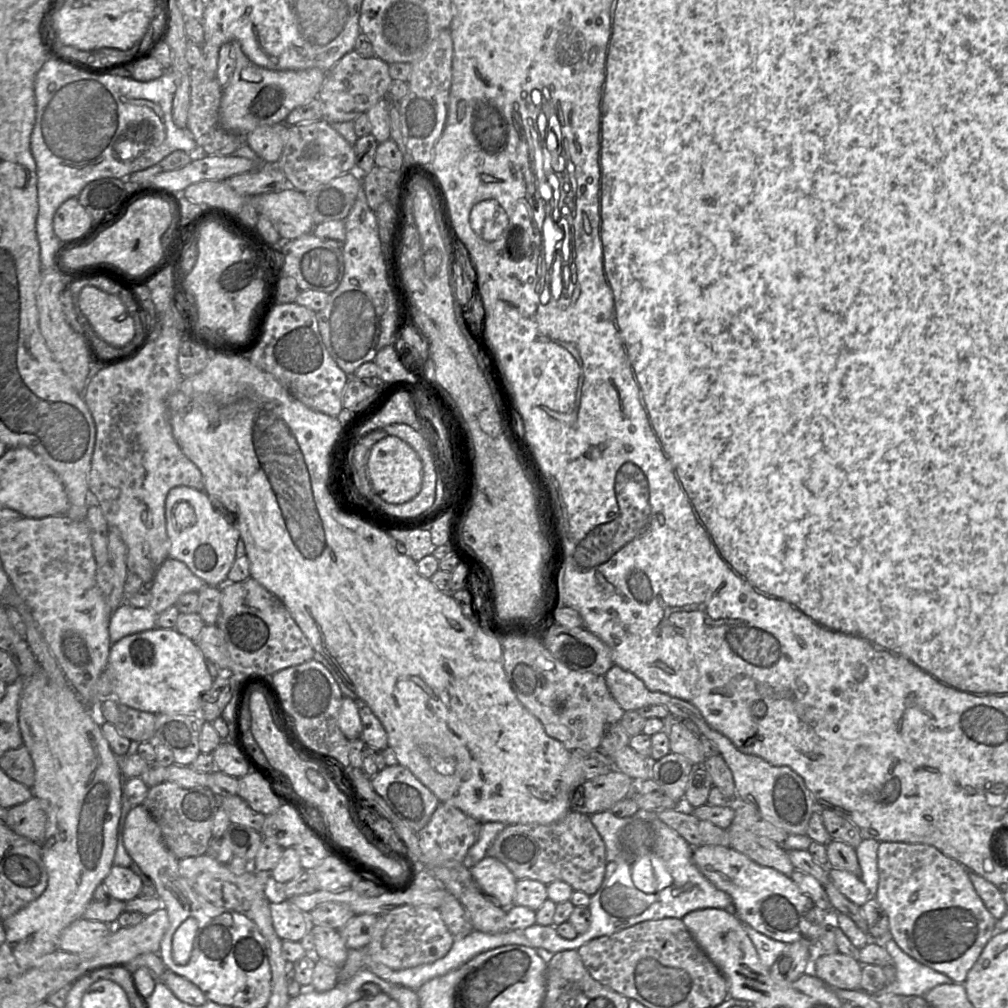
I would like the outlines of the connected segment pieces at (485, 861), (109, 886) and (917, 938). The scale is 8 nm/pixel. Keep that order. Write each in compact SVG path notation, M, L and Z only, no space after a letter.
M486 855L470 872L480 890L502 908L514 904L517 878L496 857Z
M115 865L112 866L102 883L109 897L122 902L138 898L143 885L140 877L129 867Z
M880 842L879 883L875 897L888 915L896 944L916 961L964 983L970 969L993 937L996 919L977 894L969 871L934 846Z

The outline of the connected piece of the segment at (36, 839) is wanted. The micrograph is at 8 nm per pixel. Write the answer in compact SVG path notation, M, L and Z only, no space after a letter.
M36 797L7 809L2 821L9 829L32 843L40 843L45 835L47 814Z

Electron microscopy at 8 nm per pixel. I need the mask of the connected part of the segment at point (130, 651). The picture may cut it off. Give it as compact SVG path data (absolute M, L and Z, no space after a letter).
M155 627L121 638L110 647L108 667L113 671L113 696L130 708L155 715L199 714L201 698L211 688L214 681L199 647L175 628Z

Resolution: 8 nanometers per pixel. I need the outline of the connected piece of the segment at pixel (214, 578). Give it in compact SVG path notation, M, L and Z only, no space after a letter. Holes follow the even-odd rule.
M178 486L172 488L166 496L165 520L166 533L170 542L169 557L183 562L195 576L209 586L221 587L228 583L227 575L236 559L236 546L240 538L236 520L232 514L225 508L216 508L213 500L204 491ZM180 502L187 502L193 507L195 523L189 527L176 529L173 510Z

